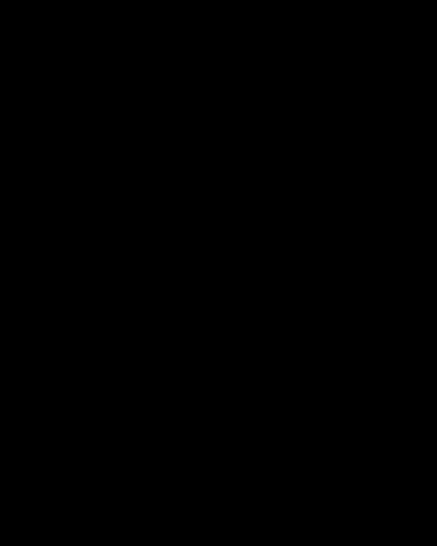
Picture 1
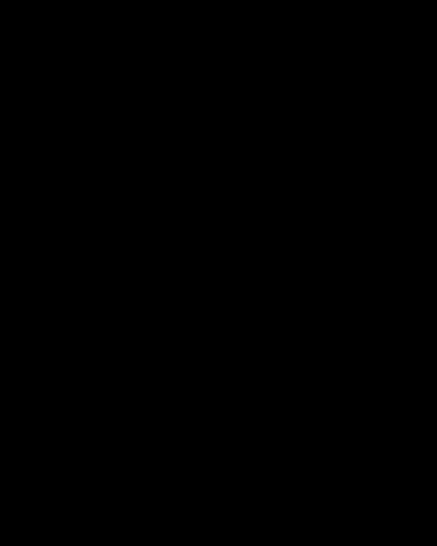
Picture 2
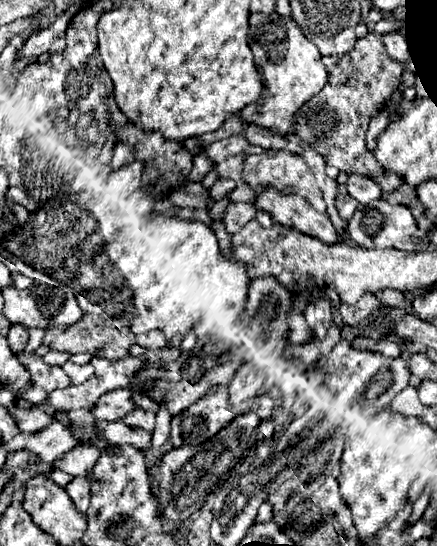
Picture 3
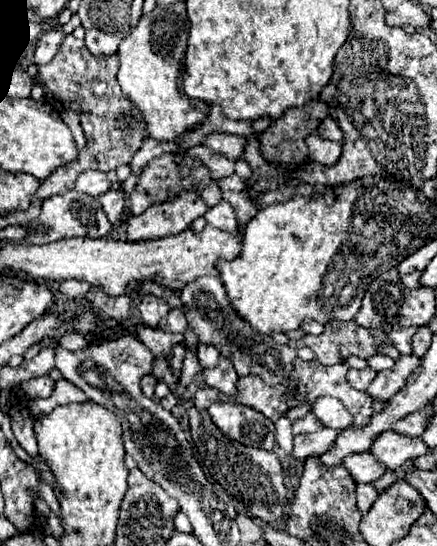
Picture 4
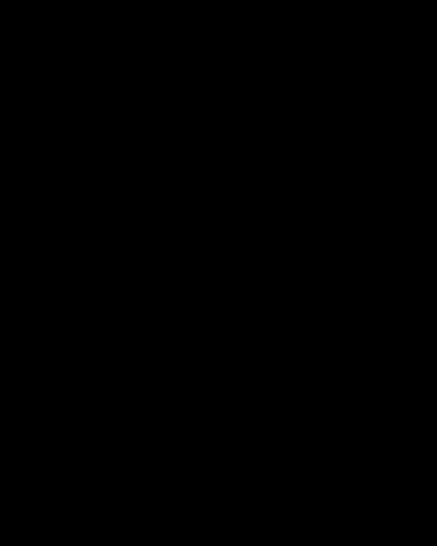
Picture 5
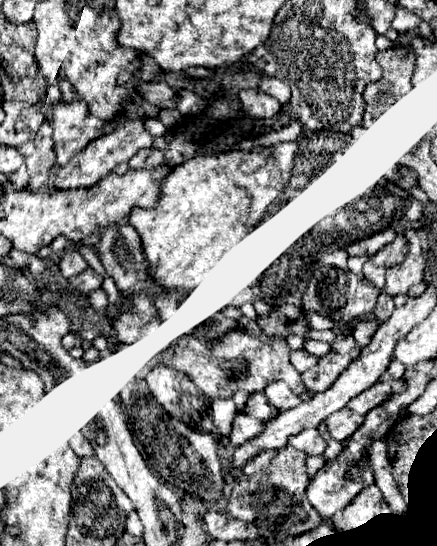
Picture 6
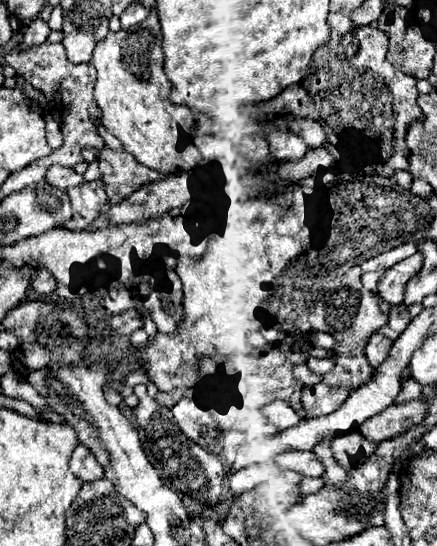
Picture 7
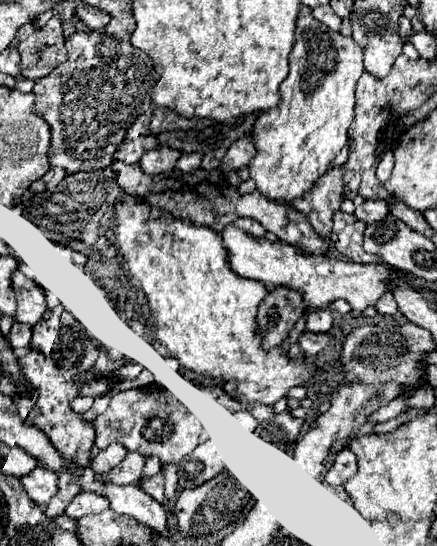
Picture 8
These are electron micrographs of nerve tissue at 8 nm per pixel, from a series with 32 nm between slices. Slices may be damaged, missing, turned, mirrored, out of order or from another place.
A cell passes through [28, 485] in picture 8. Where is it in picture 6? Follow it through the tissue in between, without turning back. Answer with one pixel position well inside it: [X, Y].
[342, 425]

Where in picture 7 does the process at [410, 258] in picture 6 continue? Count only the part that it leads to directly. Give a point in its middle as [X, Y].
[429, 281]

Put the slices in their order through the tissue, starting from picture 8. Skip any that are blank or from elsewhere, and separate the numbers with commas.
8, 7, 6, 4, 3

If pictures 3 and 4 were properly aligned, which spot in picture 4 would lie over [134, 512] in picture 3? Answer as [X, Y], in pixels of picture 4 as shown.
[315, 517]

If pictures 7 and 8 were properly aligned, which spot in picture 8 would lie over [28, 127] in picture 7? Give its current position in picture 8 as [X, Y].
[412, 159]

